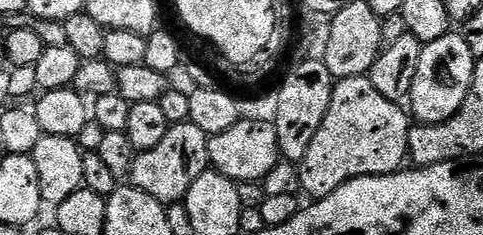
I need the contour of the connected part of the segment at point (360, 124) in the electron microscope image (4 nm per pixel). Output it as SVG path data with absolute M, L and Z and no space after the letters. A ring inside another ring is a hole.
M368 75L336 81L327 118L323 118L323 126L319 126L311 147L299 161L300 191L313 200L322 200L355 178L392 176L402 171L409 155L410 131L411 120L406 109L383 98L371 86Z

